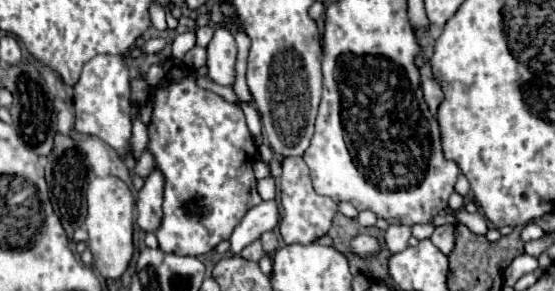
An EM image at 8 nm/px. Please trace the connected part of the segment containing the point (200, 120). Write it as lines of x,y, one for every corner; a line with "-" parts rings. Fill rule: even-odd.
205,67
201,69
189,69
189,75
183,77
183,81
179,83
173,83
169,77
165,77
161,81
159,87
153,89
153,99
155,99
155,107
153,107
153,117
151,117
151,125
149,125
149,151
153,153
155,157
155,163
157,167
163,171
165,175
165,195
163,195
163,219
161,219
161,225
157,227
155,231
155,237
159,241
159,249
165,251
165,253
175,253
175,255
205,255
209,253
211,249
215,249
221,241
229,239
233,229
239,225
239,221
245,217
245,213
253,207
253,205
259,205
263,199
259,197
257,193
257,179
253,175
253,163
257,161
257,147
253,143
253,137
247,129
247,123
245,123
245,115
241,111
239,105
235,103
227,103
223,97
211,93
211,91
205,91
201,89
197,83
195,83
195,75
205,75

